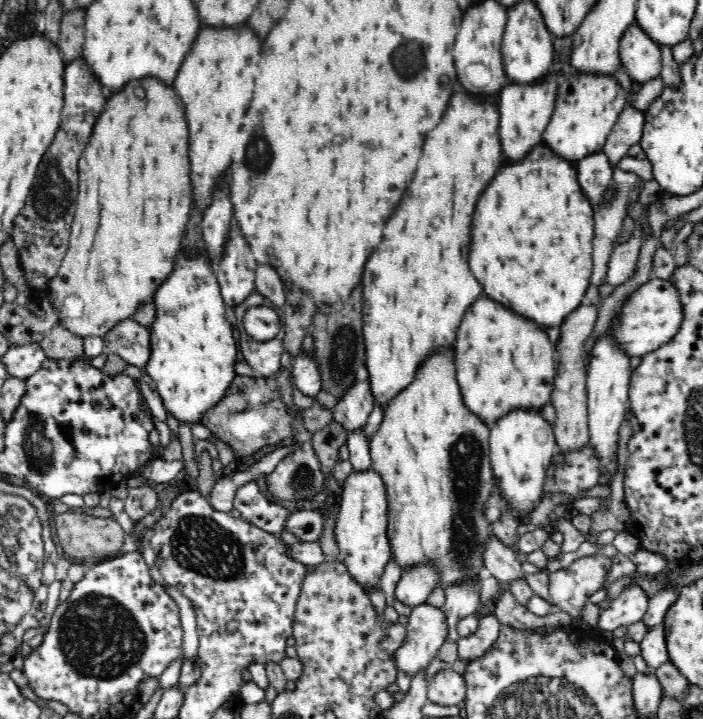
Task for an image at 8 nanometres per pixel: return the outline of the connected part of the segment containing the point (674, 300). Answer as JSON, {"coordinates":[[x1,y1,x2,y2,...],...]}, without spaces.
{"coordinates":[[654,277,648,283,640,286,623,304,621,313,614,318,608,335,611,342,623,350,625,356,639,356,651,353,660,348,677,333,682,322,682,305,678,301,677,290,669,280]]}

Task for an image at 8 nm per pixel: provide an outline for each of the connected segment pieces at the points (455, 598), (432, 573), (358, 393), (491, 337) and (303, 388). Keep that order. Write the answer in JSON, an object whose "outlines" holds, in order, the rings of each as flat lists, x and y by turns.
{"outlines":[[[450,586,446,588,446,604,442,611,448,623,446,641,457,642,459,639,456,623,470,615,475,615,480,606,481,589,475,586]],[[418,565,402,572,395,588,395,598,406,606,415,607,426,603,430,592,438,586,440,575,432,565]],[[366,378,363,383,357,383,342,400,337,400,332,409,333,420,346,428,348,434,360,427,364,429,374,401,369,378]],[[484,294,480,302,468,310,468,318,464,318,464,326,460,326,460,338,456,338,456,360,454,364,457,385,469,412,478,416,488,426,496,424,506,414,514,410,535,410,540,412,543,406,548,407,551,394,555,389,555,345,550,342,544,329,534,325,525,318,516,318,512,310,504,310,504,306,496,306,496,302,488,302]],[[303,349,293,358,294,384,298,390,314,398,321,390,321,374,313,360,313,350,305,352]]]}

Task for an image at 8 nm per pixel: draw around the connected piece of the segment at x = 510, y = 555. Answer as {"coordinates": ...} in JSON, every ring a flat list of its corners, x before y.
{"coordinates":[[492,537,490,544,486,546,486,552,484,552,484,561,487,565,486,572,500,582,508,584,517,578,524,578,526,573,522,571,520,563,516,559,515,551,506,547,500,539]]}

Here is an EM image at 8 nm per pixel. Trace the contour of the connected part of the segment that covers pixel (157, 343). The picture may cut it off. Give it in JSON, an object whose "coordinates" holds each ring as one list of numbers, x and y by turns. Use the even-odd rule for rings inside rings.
{"coordinates":[[198,247,198,252,196,254,189,254,189,250,187,248,183,248,182,252,179,254,179,260,177,261,177,268,175,272,172,273,171,278,156,292,155,302,152,303,155,306,156,316,152,322,152,325,149,326,150,331,150,358,145,366,147,369,147,374,152,378,153,388,160,394,160,397,163,401,163,404,166,404,166,410,170,412,170,414,174,414,174,418,178,418,178,420,186,420,186,422,182,422,182,424,186,424,188,428,192,426,192,424,202,424,204,422,204,416,212,408,216,408,219,402,222,401,222,398,228,394,231,390,231,386,238,375,234,369,234,362,236,362,236,354,238,354,238,346,236,346,236,340,234,339,234,334,232,333,233,326,228,322,228,318,226,318,226,305,224,303,223,297,220,292,219,283,214,275,214,267,211,265,207,254,204,252,204,247]]}

